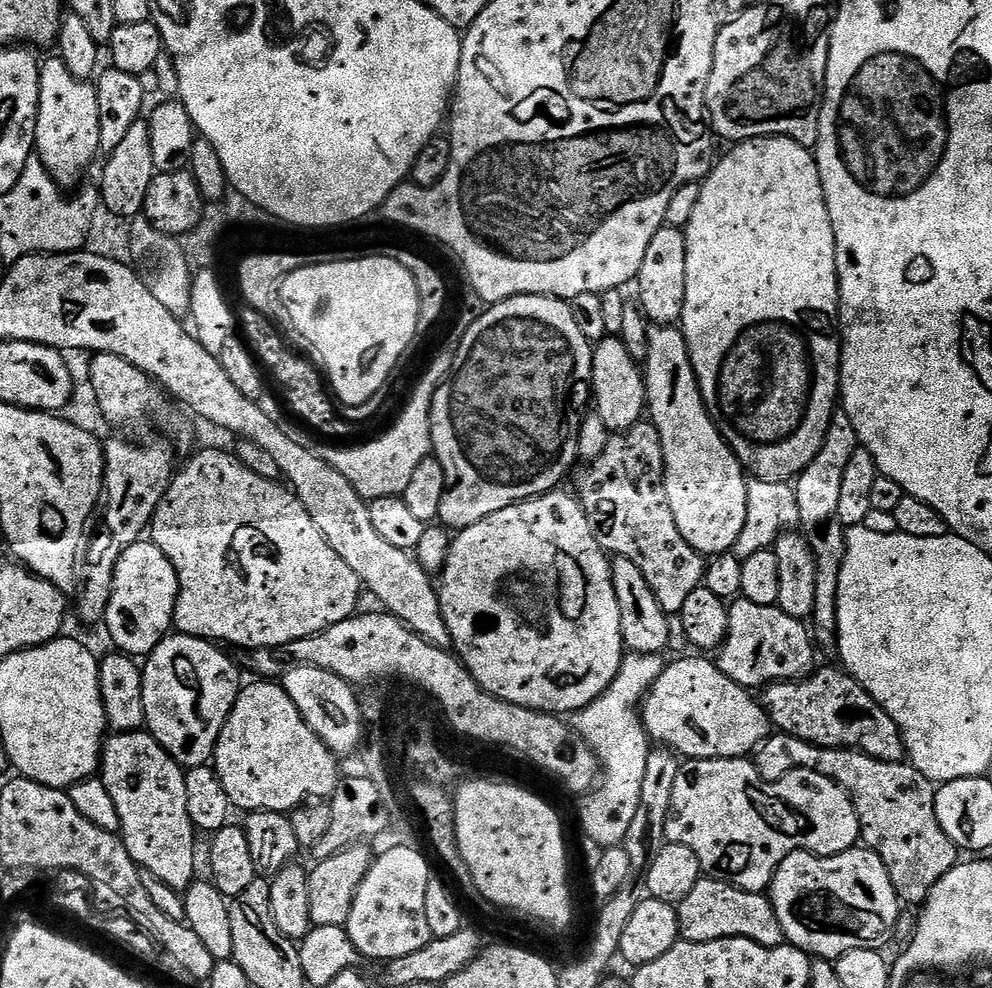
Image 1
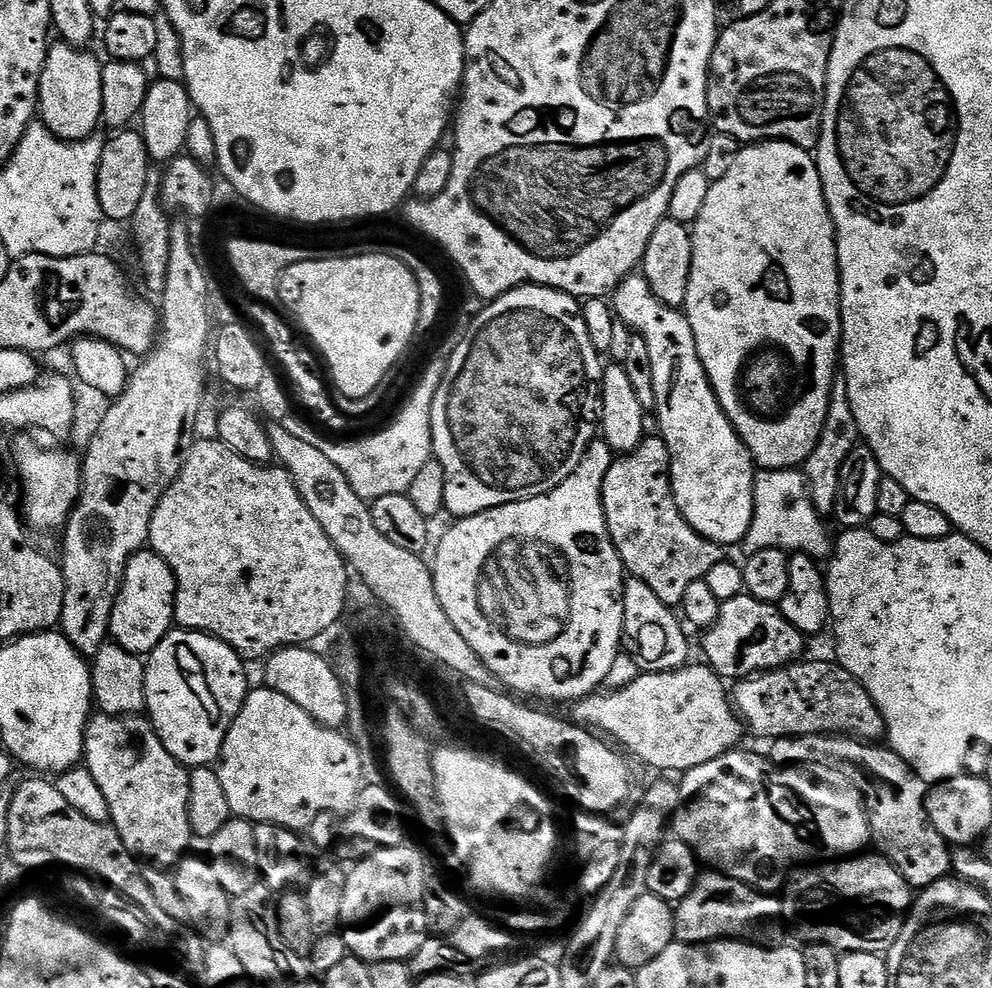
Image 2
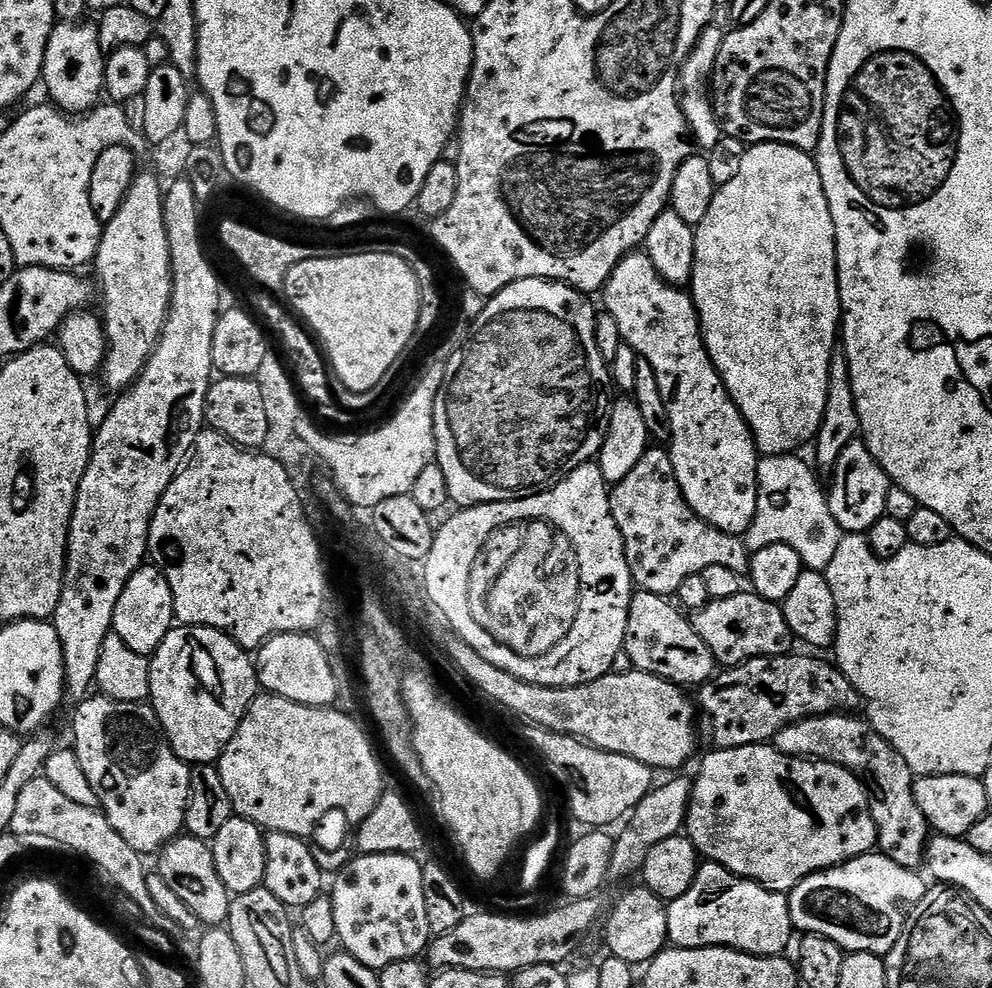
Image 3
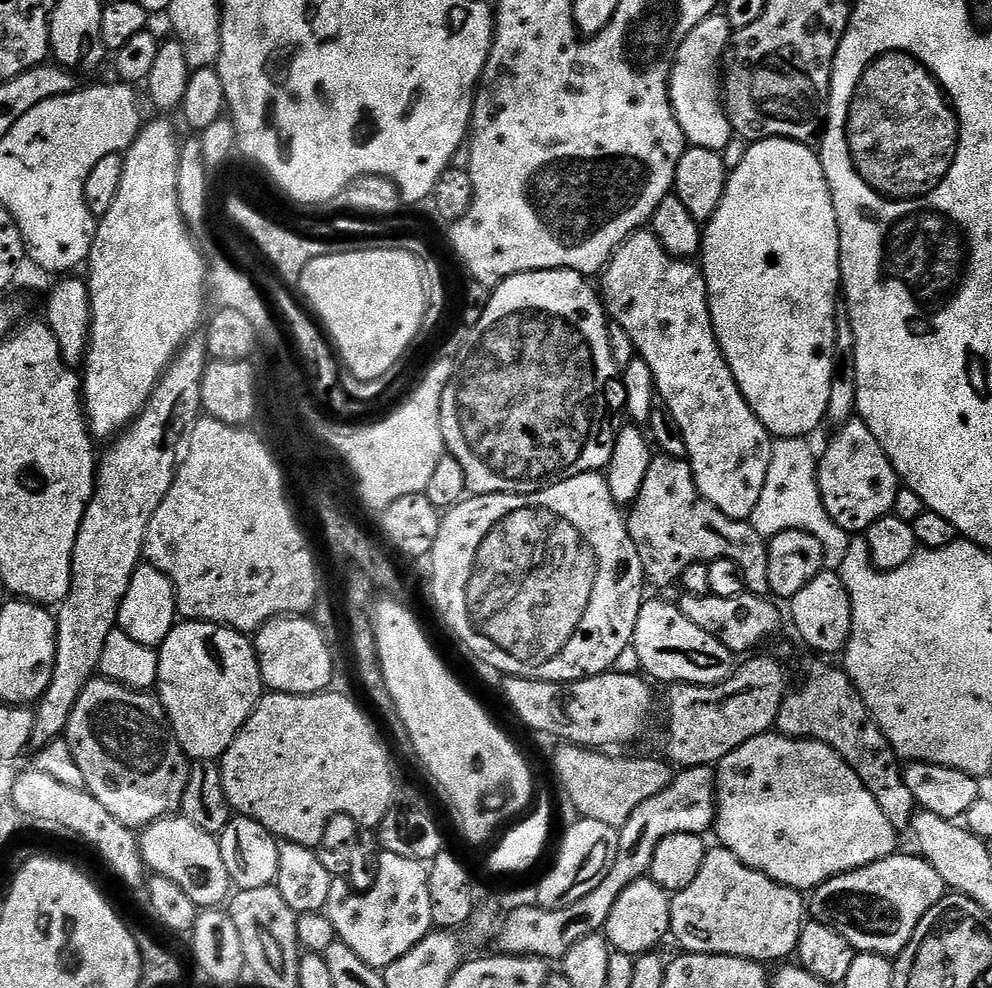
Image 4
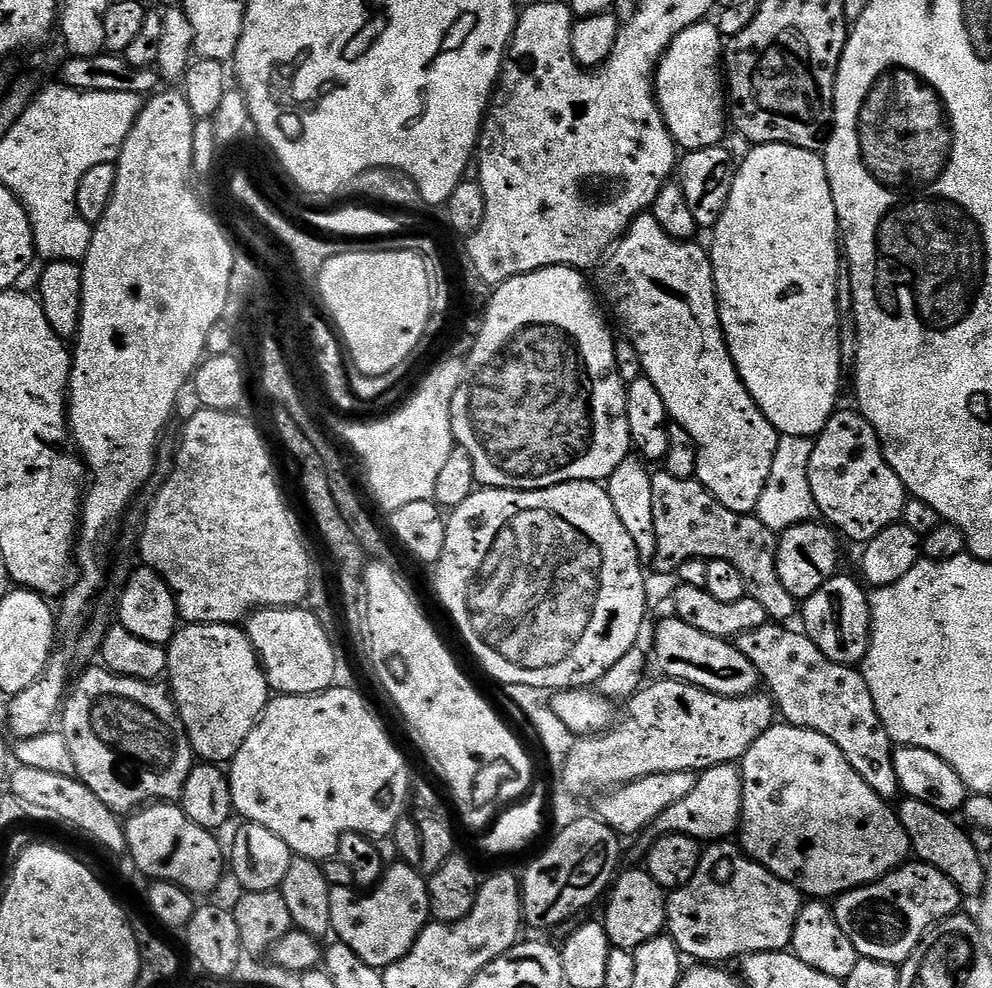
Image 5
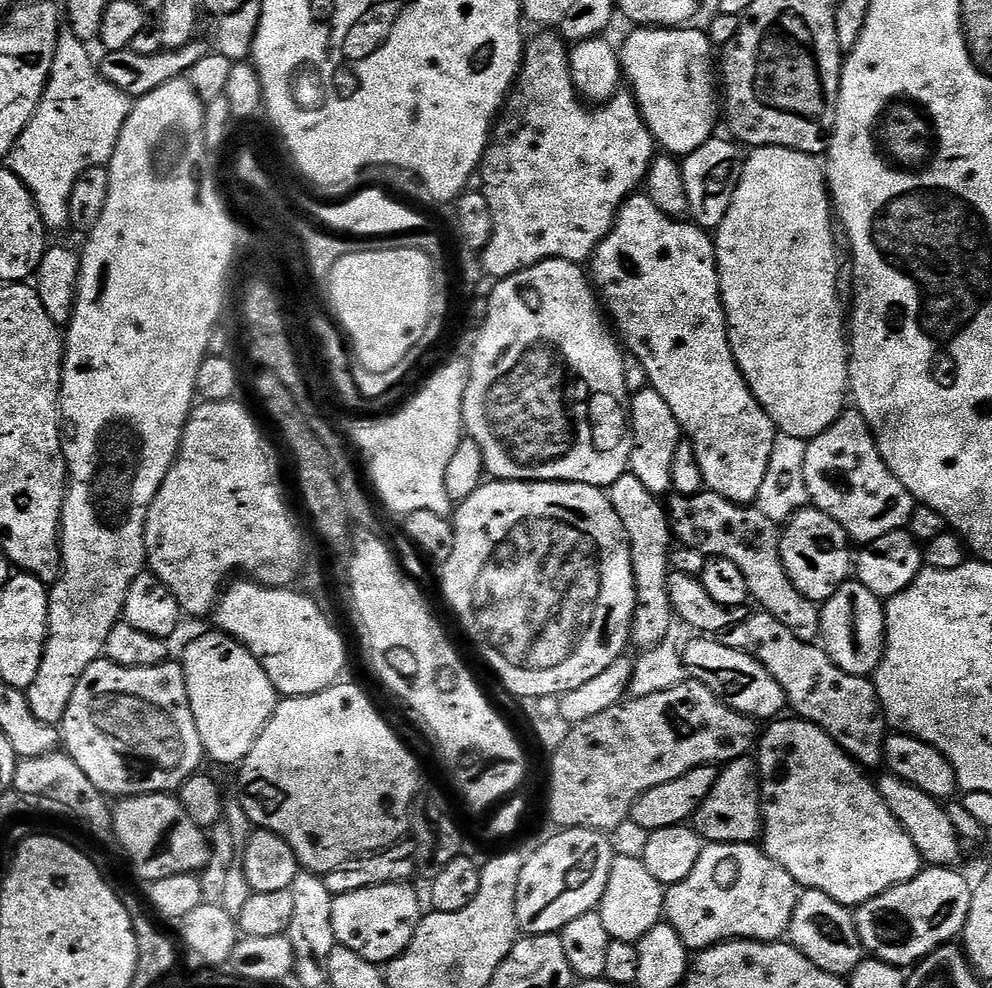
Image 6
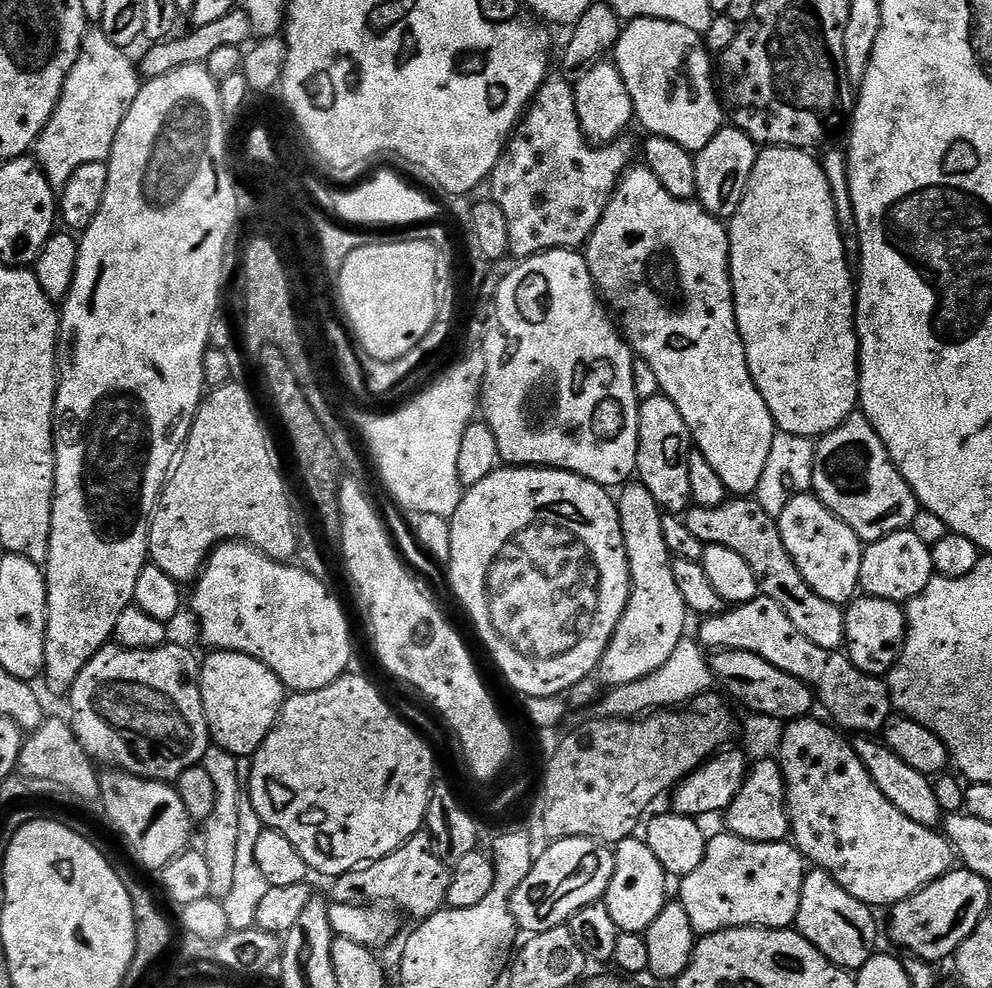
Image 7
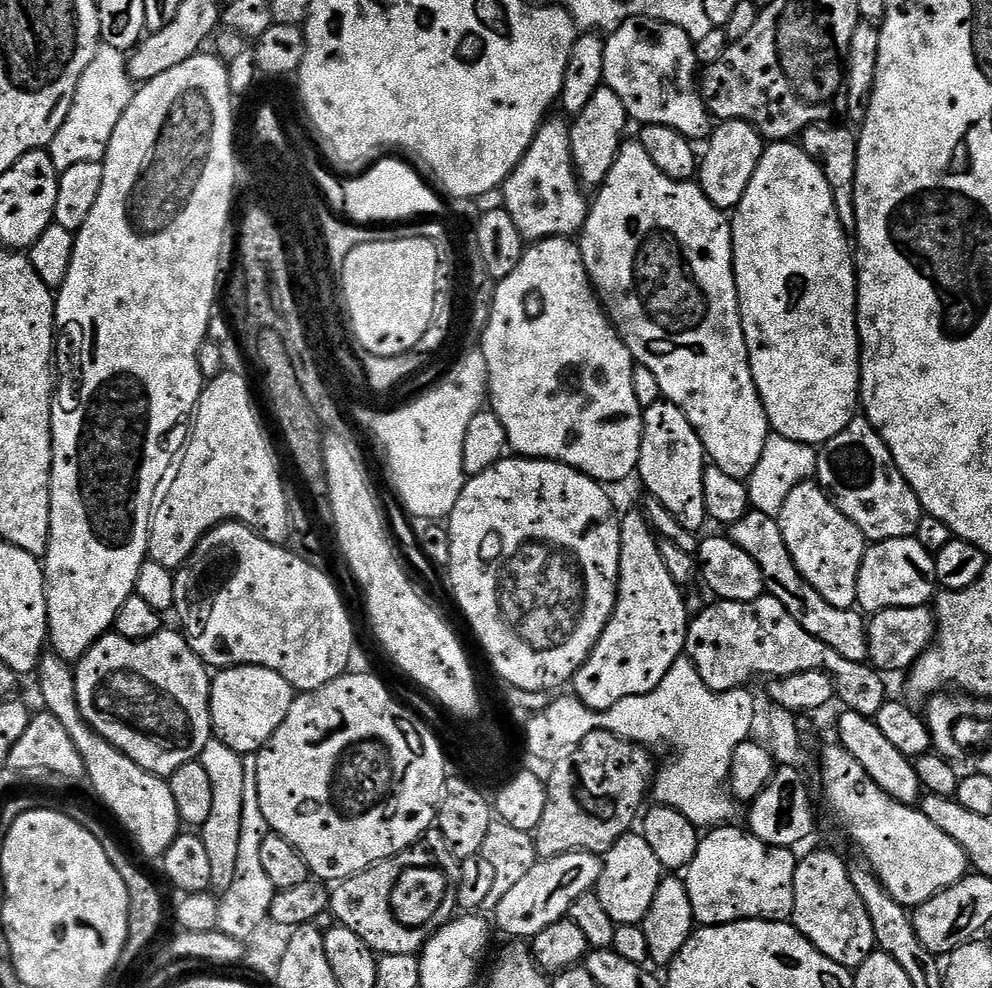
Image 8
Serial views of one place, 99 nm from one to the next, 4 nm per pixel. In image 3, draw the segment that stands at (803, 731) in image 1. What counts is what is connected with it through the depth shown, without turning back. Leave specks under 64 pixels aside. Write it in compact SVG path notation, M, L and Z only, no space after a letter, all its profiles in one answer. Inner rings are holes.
M789 654L787 656L759 656L753 660L748 660L744 664L737 664L729 667L727 670L721 671L719 675L708 681L699 689L700 700L698 699L698 708L708 719L708 728L712 731L713 745L716 748L737 748L738 746L750 746L751 744L766 744L778 734L778 730L782 730L791 724L797 724L799 720L804 720L808 716L830 716L833 714L852 714L857 711L856 707L861 707L862 698L858 694L858 690L850 682L850 678L846 678L846 674L842 674L835 663L819 660L819 655L808 654L812 656L796 656L797 654Z

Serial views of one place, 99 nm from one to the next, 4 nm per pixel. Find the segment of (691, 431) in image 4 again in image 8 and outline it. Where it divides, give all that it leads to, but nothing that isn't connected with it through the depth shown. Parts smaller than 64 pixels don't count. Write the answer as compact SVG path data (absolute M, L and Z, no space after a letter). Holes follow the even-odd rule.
M628 142L621 147L610 174L600 185L595 196L588 213L588 221L579 233L578 243L588 271L588 279L596 289L597 297L604 311L607 312L608 319L611 320L613 328L622 338L624 345L630 350L633 361L639 367L650 370L654 378L658 378L661 397L667 403L676 404L684 411L702 442L707 459L715 467L726 470L730 478L747 481L748 477L754 474L754 468L758 466L758 460L762 458L762 452L766 450L770 425L752 377L748 347L740 321L740 295L736 289L736 279L732 269L732 225L729 217L721 209L712 205L710 198L706 198L706 194L700 189L699 183L671 180L666 174L662 174L662 170L654 166L654 158L650 158L650 154L646 154L646 150L638 142L632 142L632 144Z

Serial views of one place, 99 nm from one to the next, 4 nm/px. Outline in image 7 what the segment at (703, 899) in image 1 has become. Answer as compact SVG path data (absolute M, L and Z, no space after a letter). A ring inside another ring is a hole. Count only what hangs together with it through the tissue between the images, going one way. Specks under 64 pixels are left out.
M731 834L712 836L702 858L702 866L694 874L679 881L678 902L690 920L690 926L700 936L725 932L727 928L792 928L802 902L802 882L806 875L804 856L791 842L767 844L750 842Z

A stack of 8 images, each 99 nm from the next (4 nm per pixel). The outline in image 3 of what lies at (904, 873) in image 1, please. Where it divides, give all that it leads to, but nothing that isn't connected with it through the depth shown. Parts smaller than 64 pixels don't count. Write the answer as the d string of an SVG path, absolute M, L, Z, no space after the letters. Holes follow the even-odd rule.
M856 714L808 716L797 724L778 730L770 743L782 754L829 760L860 777L872 801L879 851L898 862L898 866L919 869L926 860L930 829L914 798L914 777L910 766L906 766L906 758L902 758L902 754L898 754L898 750L894 750L894 746L890 746L890 742L886 742L867 719L860 717L859 720L858 717Z

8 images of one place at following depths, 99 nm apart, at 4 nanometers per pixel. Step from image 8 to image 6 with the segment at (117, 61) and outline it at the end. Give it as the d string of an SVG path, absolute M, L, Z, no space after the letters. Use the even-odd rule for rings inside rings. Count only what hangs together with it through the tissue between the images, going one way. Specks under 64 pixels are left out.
M70 30L61 31L56 47L56 57L50 70L50 78L46 90L40 99L38 110L6 157L6 167L30 190L34 202L44 219L44 227L52 228L69 227L70 194L74 190L74 182L87 168L98 168L107 165L111 160L120 132L126 126L129 114L132 113L133 97L128 96L118 86L114 86L104 76L100 75L97 61L92 61L88 53L89 45L78 39Z

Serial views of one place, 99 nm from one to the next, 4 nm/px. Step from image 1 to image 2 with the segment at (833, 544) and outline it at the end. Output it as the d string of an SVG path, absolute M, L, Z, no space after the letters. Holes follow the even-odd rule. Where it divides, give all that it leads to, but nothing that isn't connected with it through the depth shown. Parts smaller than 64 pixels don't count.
M838 374L832 381L831 402L828 403L826 422L823 424L823 432L818 438L818 446L814 446L810 458L802 465L804 476L808 479L810 498L821 516L825 518L831 517L836 511L842 462L846 462L846 458L850 458L850 450L857 448L860 441L858 422L855 421L854 412L850 406L846 380L842 374Z

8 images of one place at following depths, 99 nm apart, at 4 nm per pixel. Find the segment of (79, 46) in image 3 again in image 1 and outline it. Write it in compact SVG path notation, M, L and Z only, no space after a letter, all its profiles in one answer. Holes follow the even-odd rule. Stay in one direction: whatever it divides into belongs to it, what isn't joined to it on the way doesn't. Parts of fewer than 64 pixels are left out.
M59 58L40 64L40 105L36 115L35 155L61 189L69 190L100 152L98 142L98 100L89 81L74 78Z

